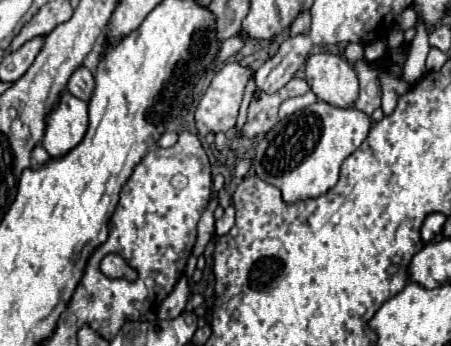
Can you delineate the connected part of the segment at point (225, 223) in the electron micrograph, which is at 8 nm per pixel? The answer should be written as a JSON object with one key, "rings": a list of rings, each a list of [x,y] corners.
{"rings":[[[230,202],[230,206],[224,210],[224,215],[220,220],[216,220],[216,236],[218,238],[224,236],[232,226],[234,226],[234,204]]]}

